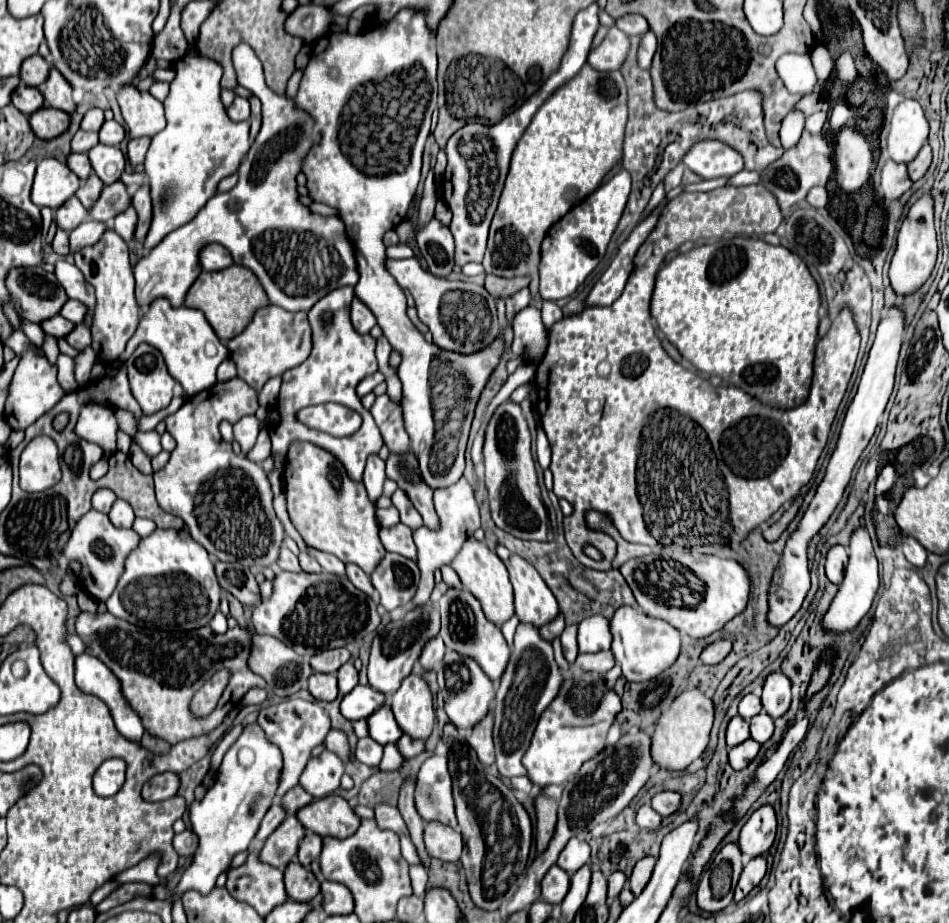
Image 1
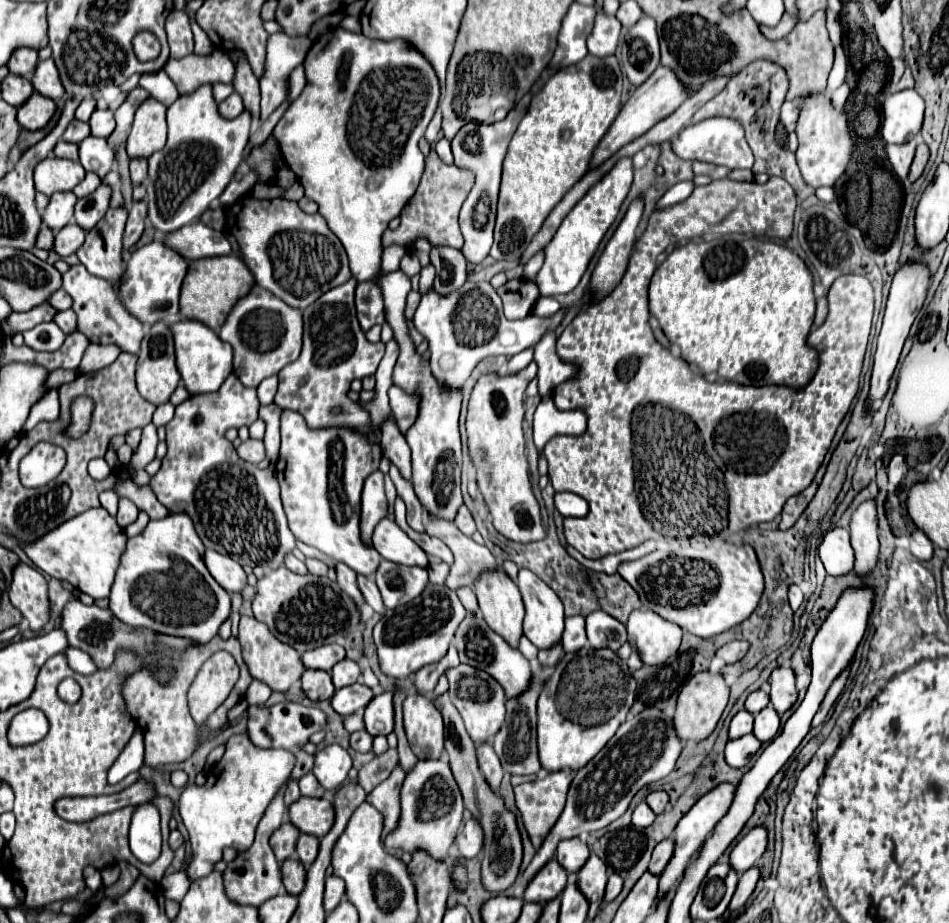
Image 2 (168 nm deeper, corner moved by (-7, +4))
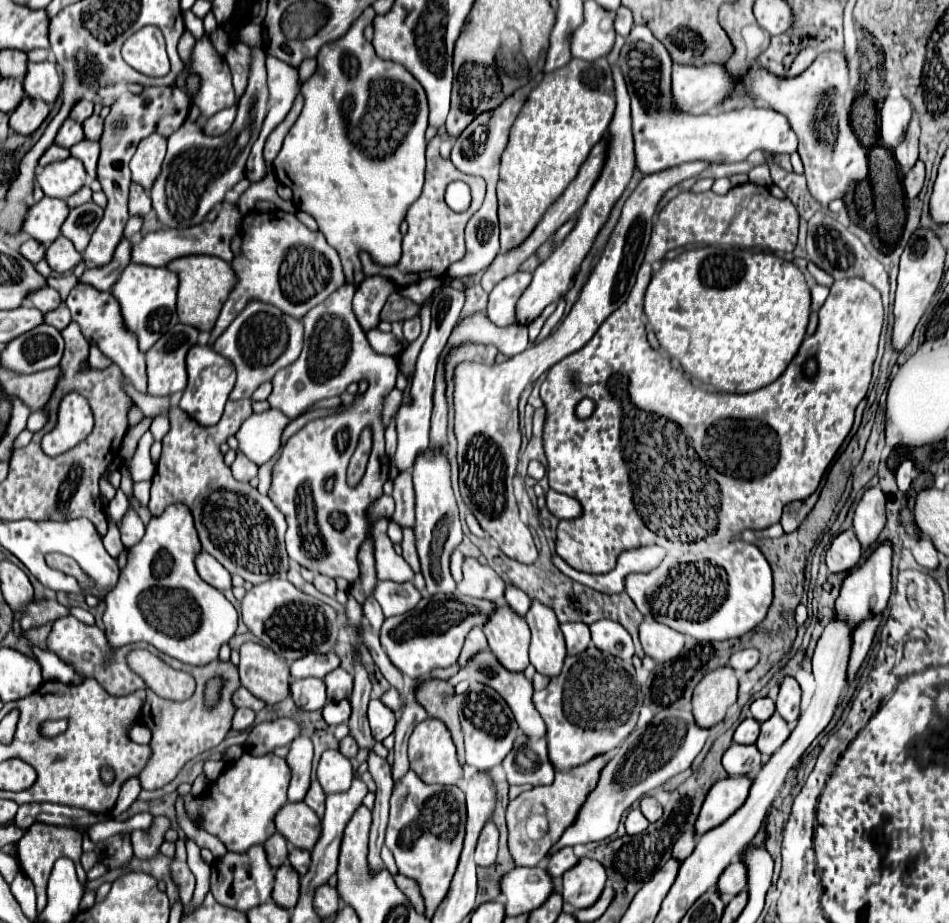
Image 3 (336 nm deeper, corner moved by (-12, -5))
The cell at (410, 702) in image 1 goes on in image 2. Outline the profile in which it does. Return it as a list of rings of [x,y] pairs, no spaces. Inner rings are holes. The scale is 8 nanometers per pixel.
[[[409,695],[403,703],[405,733],[411,751],[419,759],[439,759],[443,753],[443,719],[431,699],[421,695]]]

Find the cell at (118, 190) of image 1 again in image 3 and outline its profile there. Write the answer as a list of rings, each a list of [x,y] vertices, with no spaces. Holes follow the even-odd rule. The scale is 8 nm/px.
[[[94,202],[72,208],[62,226],[62,236],[70,238],[78,252],[84,252],[90,242],[90,234],[96,230],[98,222],[102,220],[102,214],[104,210]]]

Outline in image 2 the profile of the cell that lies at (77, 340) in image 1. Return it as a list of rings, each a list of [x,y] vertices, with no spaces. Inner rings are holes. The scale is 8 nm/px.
[[[67,309],[67,311],[57,311],[55,313],[55,317],[53,317],[53,321],[61,327],[61,331],[63,333],[73,333],[73,331],[77,331],[77,327],[75,327],[75,321],[77,321],[77,317],[75,317],[75,313],[73,313],[73,309]]]

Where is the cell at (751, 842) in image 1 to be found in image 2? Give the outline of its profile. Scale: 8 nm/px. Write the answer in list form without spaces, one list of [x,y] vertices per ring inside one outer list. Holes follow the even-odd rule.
[[[755,827],[751,829],[731,851],[729,855],[729,865],[733,871],[743,873],[747,869],[751,869],[757,859],[763,855],[767,847],[767,831],[763,827]]]

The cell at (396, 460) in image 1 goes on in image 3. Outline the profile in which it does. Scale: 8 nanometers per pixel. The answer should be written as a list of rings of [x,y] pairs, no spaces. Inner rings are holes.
[[[466,556],[462,570],[464,578],[458,584],[458,590],[462,594],[490,602],[504,602],[506,584],[502,582],[502,578],[498,578],[498,574],[494,574],[494,570],[490,570],[490,566],[480,564],[474,556]]]

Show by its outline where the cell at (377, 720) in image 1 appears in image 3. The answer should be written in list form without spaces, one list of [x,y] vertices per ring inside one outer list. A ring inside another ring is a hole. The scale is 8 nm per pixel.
[[[370,700],[368,720],[370,720],[372,736],[374,736],[374,740],[378,740],[378,742],[382,742],[386,736],[390,736],[390,734],[394,732],[396,714],[394,714],[388,706],[384,706],[380,700]]]

